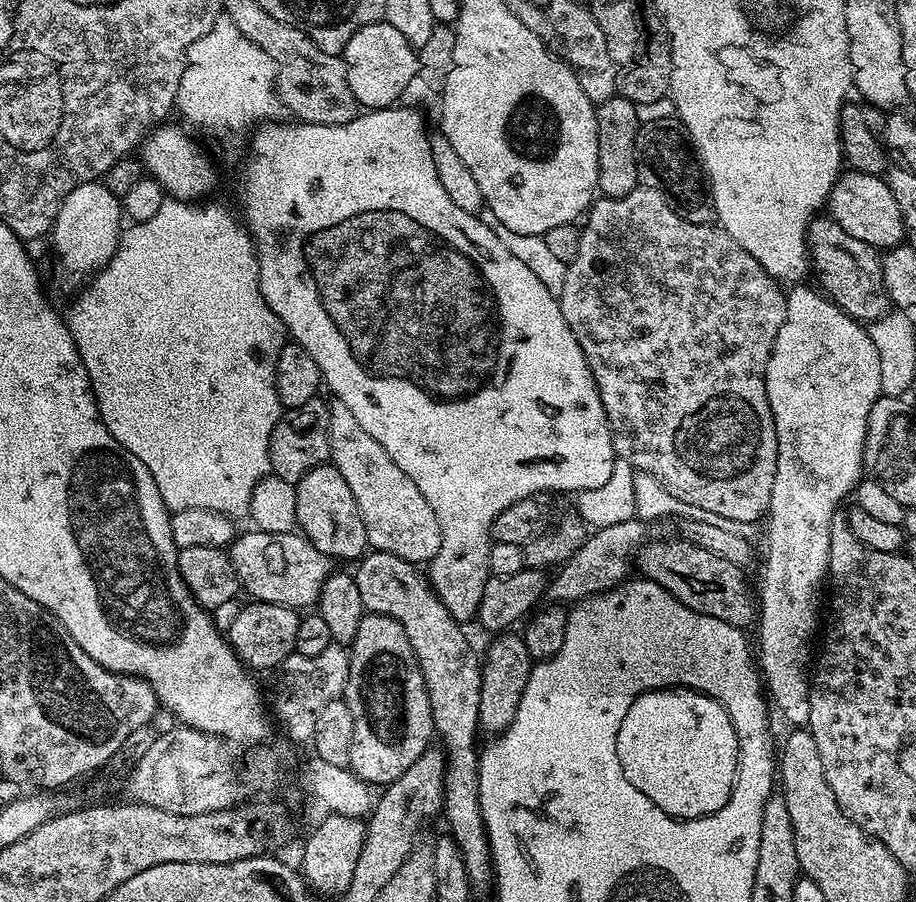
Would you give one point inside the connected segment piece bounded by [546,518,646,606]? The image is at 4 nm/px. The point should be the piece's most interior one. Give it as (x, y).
(603, 562)

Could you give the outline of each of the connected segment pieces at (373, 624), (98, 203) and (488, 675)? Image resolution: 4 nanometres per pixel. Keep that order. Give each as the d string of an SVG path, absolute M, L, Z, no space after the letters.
M368 612L358 622L358 634L352 639L348 658L348 681L342 697L354 718L354 738L350 742L350 767L370 786L393 784L427 750L434 740L430 698L418 666L418 658L406 638L406 630L394 618L380 612Z
M103 182L80 184L66 194L50 233L52 252L56 255L52 264L52 280L62 291L75 293L110 262L120 245L120 204L121 197L110 194Z
M505 630L493 635L488 644L488 653L483 653L480 669L480 701L478 702L478 718L480 732L503 734L514 722L514 714L518 714L518 702L522 702L522 690L526 690L526 682L532 673L533 658L530 650L526 650L523 635L515 631Z

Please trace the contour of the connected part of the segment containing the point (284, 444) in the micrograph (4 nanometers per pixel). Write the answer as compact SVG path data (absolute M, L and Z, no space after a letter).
M317 398L302 406L284 408L270 434L270 472L291 484L297 484L306 473L320 464L329 463L331 407Z

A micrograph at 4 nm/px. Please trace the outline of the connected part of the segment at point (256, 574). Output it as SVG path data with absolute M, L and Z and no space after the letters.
M251 530L237 535L227 549L228 558L232 562L232 570L241 589L249 592L253 601L261 604L281 604L287 608L308 610L317 603L322 590L322 582L334 570L331 556L322 554L318 546L314 546L299 531L293 530L282 534L269 534L259 530Z

